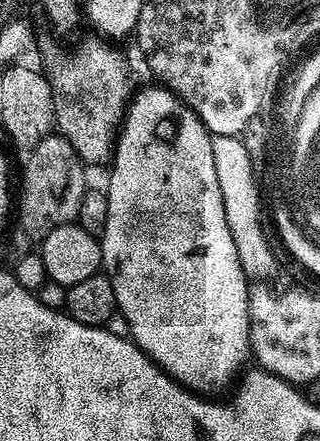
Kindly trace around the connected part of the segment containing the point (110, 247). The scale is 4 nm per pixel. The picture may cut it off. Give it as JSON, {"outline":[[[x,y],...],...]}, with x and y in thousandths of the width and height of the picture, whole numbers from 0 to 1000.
{"outline":[[[516,200],[491,202],[494,204],[444,204],[434,213],[428,206],[428,211],[403,224],[400,238],[388,249],[388,274],[378,279],[375,302],[366,306],[350,342],[350,365],[338,376],[338,383],[344,383],[344,415],[338,415],[334,422],[325,422],[325,438],[338,454],[338,499],[325,508],[325,526],[313,535],[319,553],[319,612],[350,644],[350,662],[363,662],[363,689],[369,692],[366,705],[384,712],[388,726],[400,726],[400,735],[406,737],[403,764],[413,773],[419,773],[419,778],[425,778],[425,782],[431,782],[431,787],[438,787],[438,791],[450,796],[478,821],[488,821],[503,839],[516,839],[519,846],[534,848],[569,875],[578,875],[581,882],[609,889],[656,889],[644,884],[681,884],[691,875],[713,873],[719,864],[728,868],[747,841],[772,828],[772,823],[766,825],[769,812],[775,821],[775,814],[784,810],[781,728],[775,726],[775,662],[781,660],[775,624],[756,615],[750,580],[738,580],[738,553],[725,553],[725,526],[713,526],[713,499],[700,490],[700,444],[688,444],[688,415],[675,410],[675,370],[663,365],[663,306],[656,297],[647,295],[644,283],[638,283],[631,274],[625,274],[625,270],[619,270],[619,265],[556,224],[553,218],[531,211],[531,206]]]}

